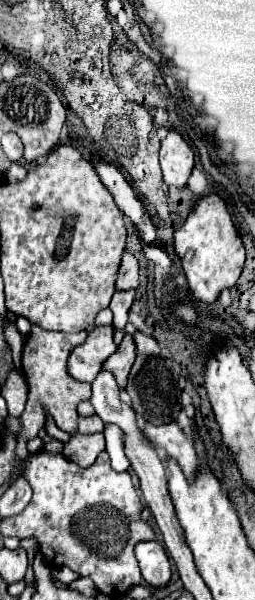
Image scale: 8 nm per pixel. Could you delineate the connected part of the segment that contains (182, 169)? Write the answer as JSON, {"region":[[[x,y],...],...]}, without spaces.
{"region":[[[169,131],[165,139],[161,139],[161,171],[163,171],[163,179],[167,187],[185,187],[187,179],[191,175],[193,169],[193,149],[183,141],[183,137],[177,131]]]}

